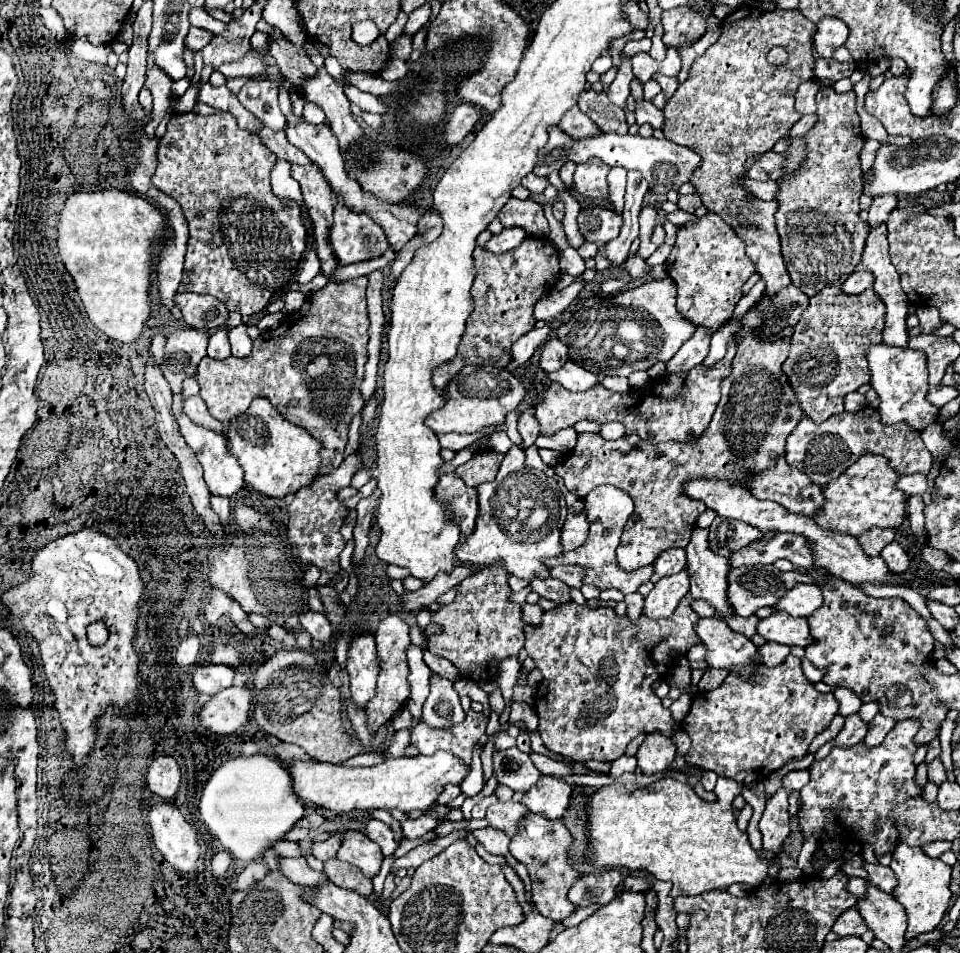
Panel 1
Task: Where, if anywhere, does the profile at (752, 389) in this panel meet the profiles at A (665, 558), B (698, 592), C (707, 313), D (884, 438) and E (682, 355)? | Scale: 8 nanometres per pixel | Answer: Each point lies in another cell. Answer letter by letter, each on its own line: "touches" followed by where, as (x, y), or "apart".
A: touches (666, 550)
B: touches (689, 536)
C: apart
D: touches (790, 434)
E: apart

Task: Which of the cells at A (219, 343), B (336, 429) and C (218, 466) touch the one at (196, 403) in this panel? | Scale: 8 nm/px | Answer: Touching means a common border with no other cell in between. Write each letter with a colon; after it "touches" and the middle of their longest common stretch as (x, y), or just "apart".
A: apart
B: touches (210, 412)
C: touches (205, 427)

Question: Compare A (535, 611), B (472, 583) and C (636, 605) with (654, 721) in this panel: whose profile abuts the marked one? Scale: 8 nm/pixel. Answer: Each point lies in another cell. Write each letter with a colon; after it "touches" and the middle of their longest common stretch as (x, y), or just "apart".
A: touches (536, 624)
B: touches (524, 634)
C: touches (633, 619)

